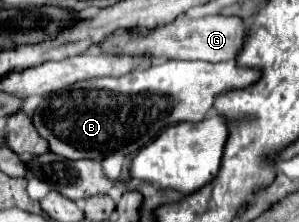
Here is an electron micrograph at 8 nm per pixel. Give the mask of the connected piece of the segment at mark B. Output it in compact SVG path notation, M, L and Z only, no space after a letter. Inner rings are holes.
M166 61L116 79L100 77L74 83L46 97L34 111L32 121L50 143L50 151L62 157L102 161L112 153L132 155L152 143L168 125L202 121L216 97L232 89L250 87L260 75L260 69L240 67L236 61Z

